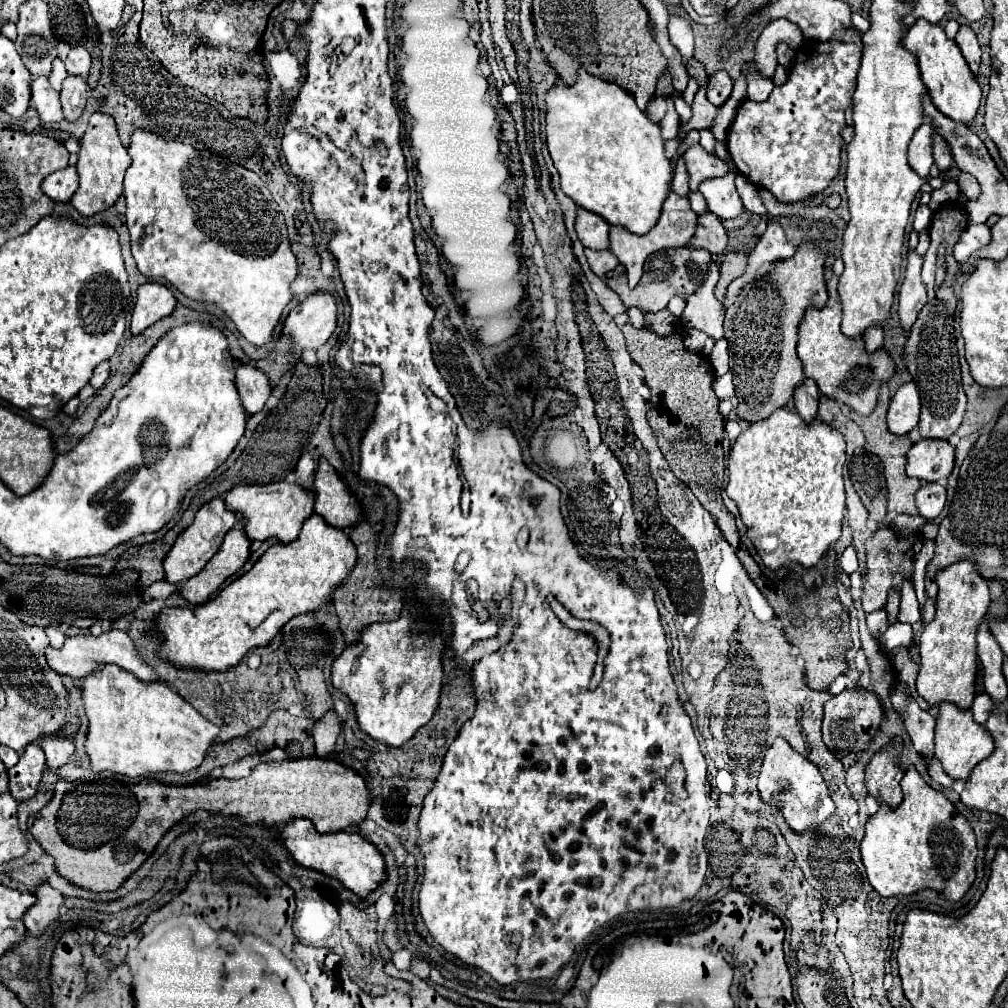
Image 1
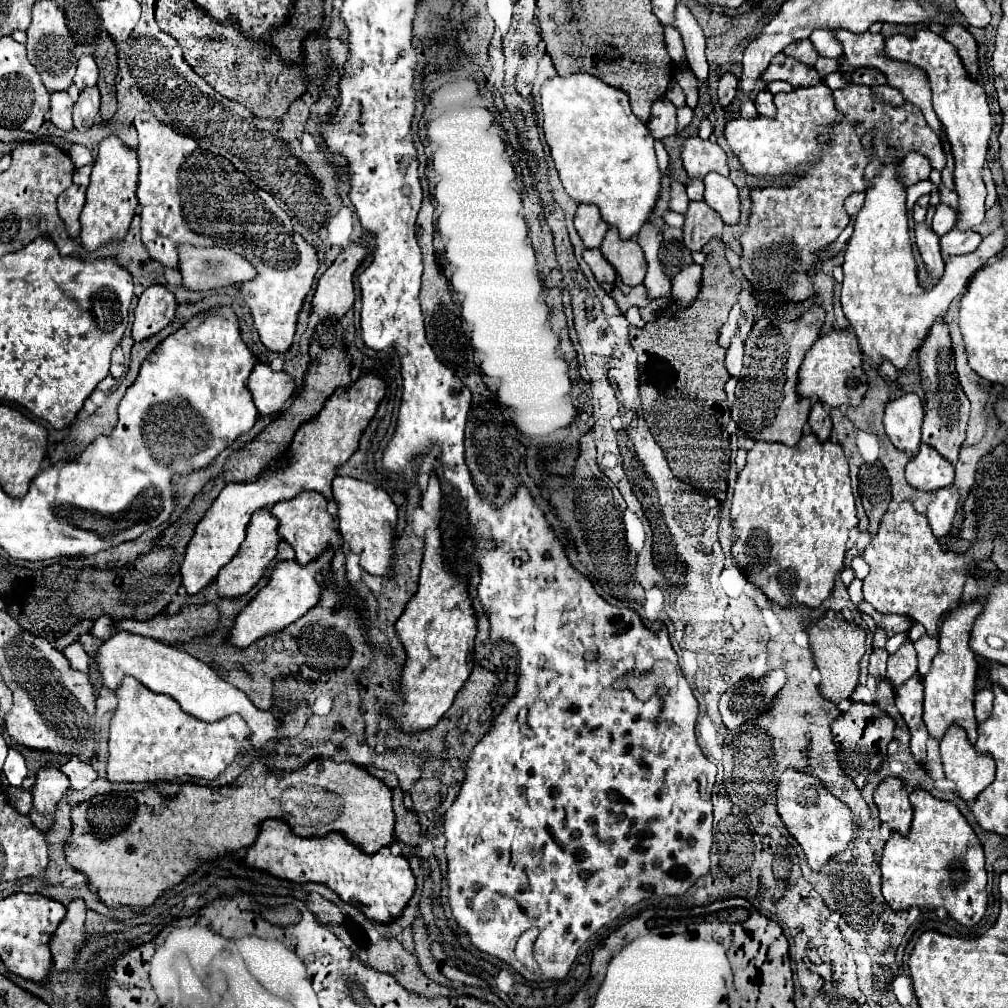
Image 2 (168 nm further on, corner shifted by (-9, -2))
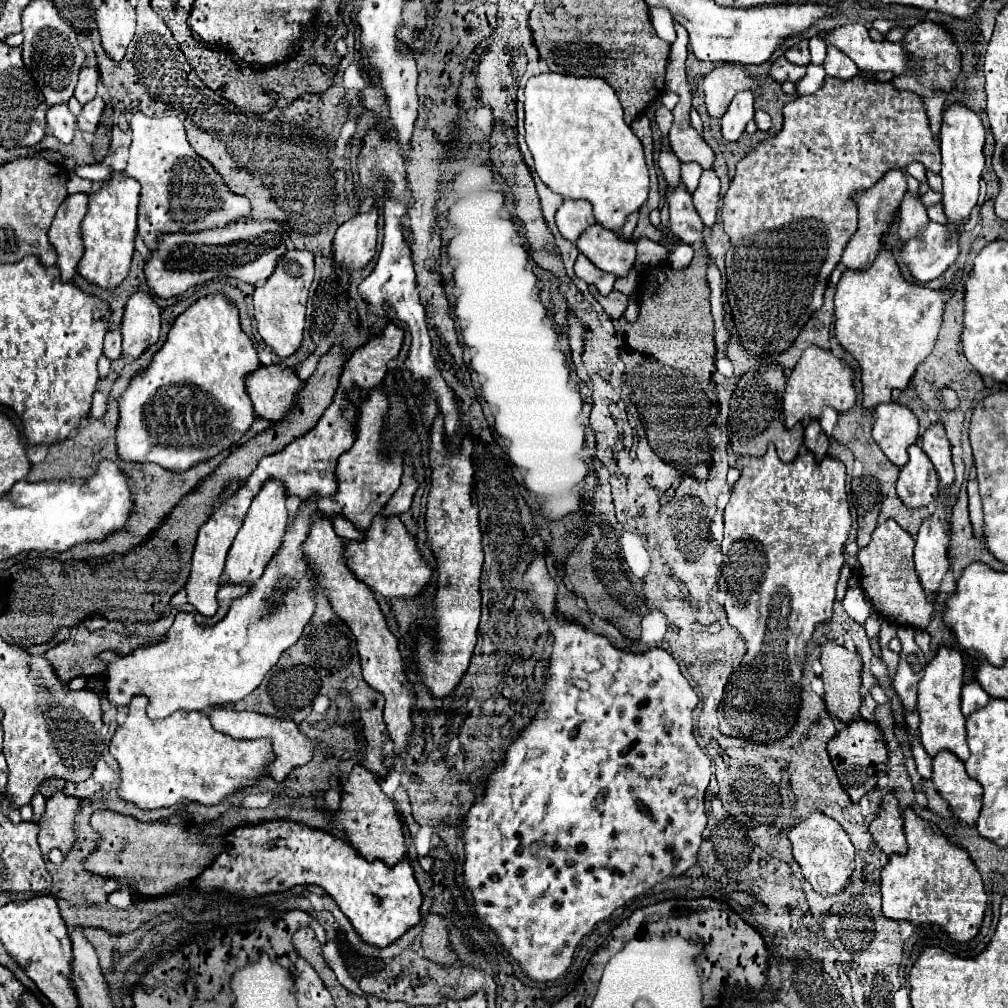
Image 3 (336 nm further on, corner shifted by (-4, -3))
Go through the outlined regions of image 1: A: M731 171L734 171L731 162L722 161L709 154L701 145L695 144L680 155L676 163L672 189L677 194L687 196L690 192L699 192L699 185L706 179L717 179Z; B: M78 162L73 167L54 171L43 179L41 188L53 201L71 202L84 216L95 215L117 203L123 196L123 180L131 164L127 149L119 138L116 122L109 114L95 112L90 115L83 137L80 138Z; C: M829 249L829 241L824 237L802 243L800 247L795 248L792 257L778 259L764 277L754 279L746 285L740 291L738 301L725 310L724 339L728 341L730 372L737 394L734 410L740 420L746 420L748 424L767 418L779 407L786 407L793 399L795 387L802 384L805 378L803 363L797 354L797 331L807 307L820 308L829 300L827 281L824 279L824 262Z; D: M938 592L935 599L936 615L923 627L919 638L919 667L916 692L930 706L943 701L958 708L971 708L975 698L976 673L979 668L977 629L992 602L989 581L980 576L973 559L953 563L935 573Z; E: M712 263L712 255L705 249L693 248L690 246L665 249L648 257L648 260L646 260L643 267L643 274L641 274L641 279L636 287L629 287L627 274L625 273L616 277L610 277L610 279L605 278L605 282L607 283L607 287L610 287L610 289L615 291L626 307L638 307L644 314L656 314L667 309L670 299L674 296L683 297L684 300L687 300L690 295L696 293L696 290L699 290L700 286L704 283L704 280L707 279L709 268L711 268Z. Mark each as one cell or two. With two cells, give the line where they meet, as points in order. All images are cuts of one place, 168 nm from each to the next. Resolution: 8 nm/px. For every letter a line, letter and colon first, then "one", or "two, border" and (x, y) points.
A: two, border (683, 154), (688, 173), (688, 188), (691, 191)
B: two, border (75, 166), (78, 175), (78, 185), (70, 197), (71, 201)
C: one
D: one
E: one

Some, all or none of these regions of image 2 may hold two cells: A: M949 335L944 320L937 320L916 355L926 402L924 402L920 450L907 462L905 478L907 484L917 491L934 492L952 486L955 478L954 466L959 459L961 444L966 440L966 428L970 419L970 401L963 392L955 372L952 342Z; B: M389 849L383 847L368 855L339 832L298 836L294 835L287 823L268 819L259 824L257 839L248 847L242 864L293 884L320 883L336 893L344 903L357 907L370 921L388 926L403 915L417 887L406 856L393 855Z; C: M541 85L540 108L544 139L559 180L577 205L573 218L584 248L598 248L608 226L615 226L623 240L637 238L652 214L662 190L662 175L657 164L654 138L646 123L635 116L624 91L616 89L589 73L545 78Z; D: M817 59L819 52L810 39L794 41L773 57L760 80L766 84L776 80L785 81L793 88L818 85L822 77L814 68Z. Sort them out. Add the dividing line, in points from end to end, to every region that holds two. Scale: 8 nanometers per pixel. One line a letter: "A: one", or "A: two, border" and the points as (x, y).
A: two, border (922, 442), (928, 444), (954, 465)
B: one
C: two, border (578, 204), (580, 202), (592, 203), (608, 225)
D: two, border (782, 51), (785, 55), (813, 66)

